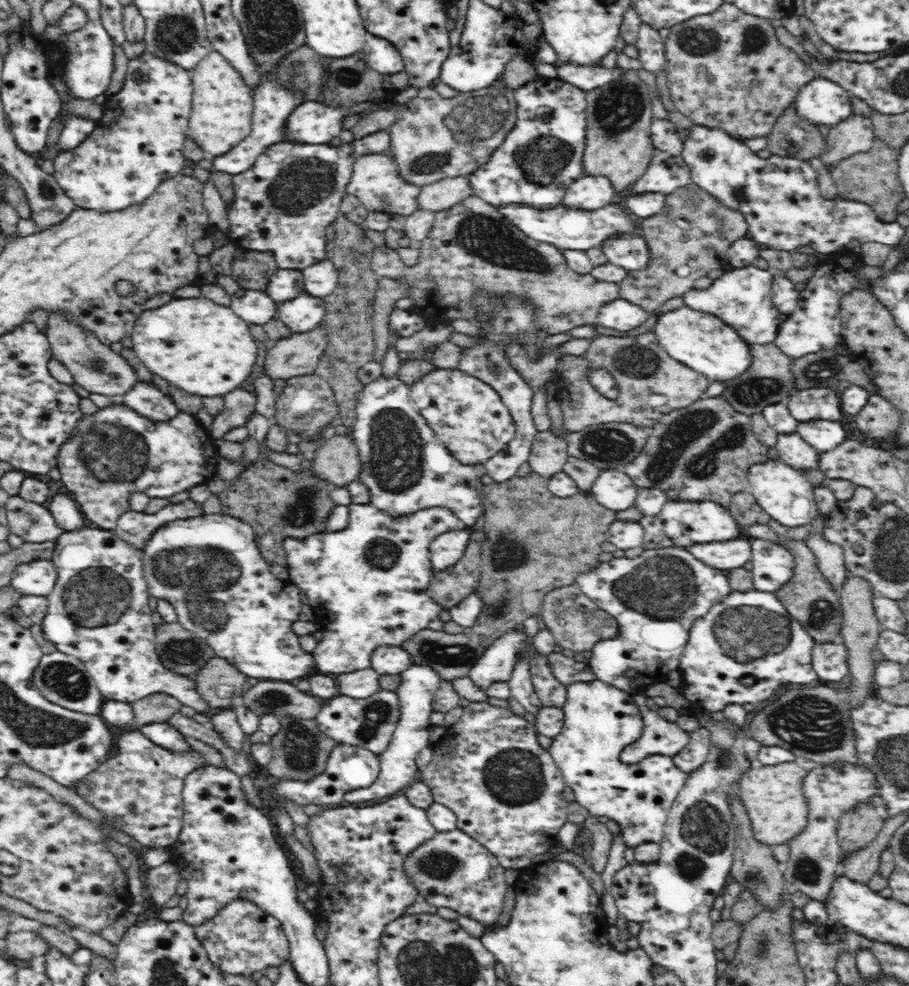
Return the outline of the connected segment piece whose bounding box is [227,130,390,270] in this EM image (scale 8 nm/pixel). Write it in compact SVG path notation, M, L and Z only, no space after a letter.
M380 130L364 138L354 139L351 143L342 143L338 148L329 143L300 144L288 140L268 146L250 170L233 176L234 196L227 205L229 241L238 248L271 253L279 269L305 269L317 262L330 260L331 253L326 251L326 226L333 224L338 217L340 203L351 182L352 160L358 160L364 154L385 152L389 144L389 132Z

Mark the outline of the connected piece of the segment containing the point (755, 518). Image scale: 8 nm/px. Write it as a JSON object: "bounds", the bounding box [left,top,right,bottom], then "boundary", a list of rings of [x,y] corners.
{"bounds":[727,491,772,528],"boundary":[[[746,491],[733,494],[727,510],[739,527],[749,528],[753,524],[768,525],[772,519],[770,515],[764,512],[754,495]]]}

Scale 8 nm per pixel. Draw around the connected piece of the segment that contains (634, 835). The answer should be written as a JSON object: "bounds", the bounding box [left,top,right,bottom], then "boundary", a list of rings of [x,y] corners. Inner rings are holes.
{"bounds":[547,678,689,847],"boundary":[[[597,678],[592,681],[573,682],[572,684],[567,685],[567,701],[564,703],[562,709],[564,711],[563,727],[561,728],[560,734],[557,734],[552,739],[551,745],[547,751],[552,755],[556,766],[560,769],[566,786],[570,786],[570,788],[574,791],[574,795],[576,796],[575,802],[582,805],[592,816],[608,816],[608,818],[614,820],[614,822],[617,822],[621,830],[620,835],[627,847],[635,847],[645,842],[655,842],[659,844],[659,842],[663,840],[663,832],[664,828],[666,828],[670,807],[678,797],[678,793],[680,792],[682,786],[684,786],[689,773],[682,772],[682,770],[678,769],[678,767],[674,765],[672,757],[668,755],[648,755],[644,758],[644,760],[640,760],[640,762],[636,762],[636,764],[625,763],[619,759],[620,753],[622,753],[628,745],[636,742],[636,740],[638,740],[640,735],[643,733],[643,716],[641,715],[637,704],[633,701],[633,697],[615,686],[602,682]]]}

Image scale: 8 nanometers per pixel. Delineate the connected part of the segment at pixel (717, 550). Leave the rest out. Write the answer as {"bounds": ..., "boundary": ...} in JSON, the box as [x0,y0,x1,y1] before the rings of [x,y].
{"bounds":[684,540,752,570],"boundary":[[[732,540],[732,542],[712,542],[707,545],[694,545],[684,548],[688,553],[696,554],[696,559],[718,570],[732,570],[744,566],[752,558],[752,542],[748,540]]]}

